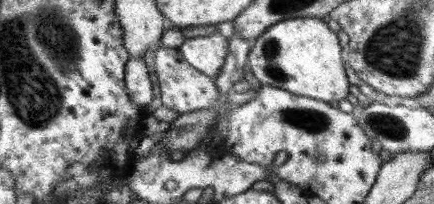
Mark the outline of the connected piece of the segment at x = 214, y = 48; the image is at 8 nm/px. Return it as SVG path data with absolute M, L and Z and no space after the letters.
M220 33L186 38L178 50L193 68L214 80L227 57L228 40Z

